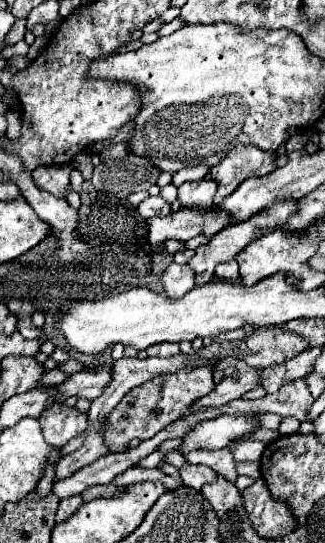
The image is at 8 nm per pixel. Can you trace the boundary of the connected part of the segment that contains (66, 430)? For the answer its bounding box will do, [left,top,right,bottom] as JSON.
[40,403,86,447]

